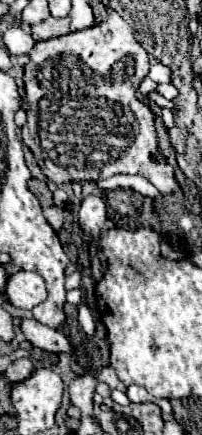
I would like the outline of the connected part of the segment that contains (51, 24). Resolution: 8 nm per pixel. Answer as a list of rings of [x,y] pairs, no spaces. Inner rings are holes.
[[[49,16],[41,24],[33,24],[31,32],[37,40],[49,40],[49,38],[55,38],[55,36],[65,36],[67,30],[69,30],[69,24],[71,24],[71,16],[65,16],[65,18]]]

